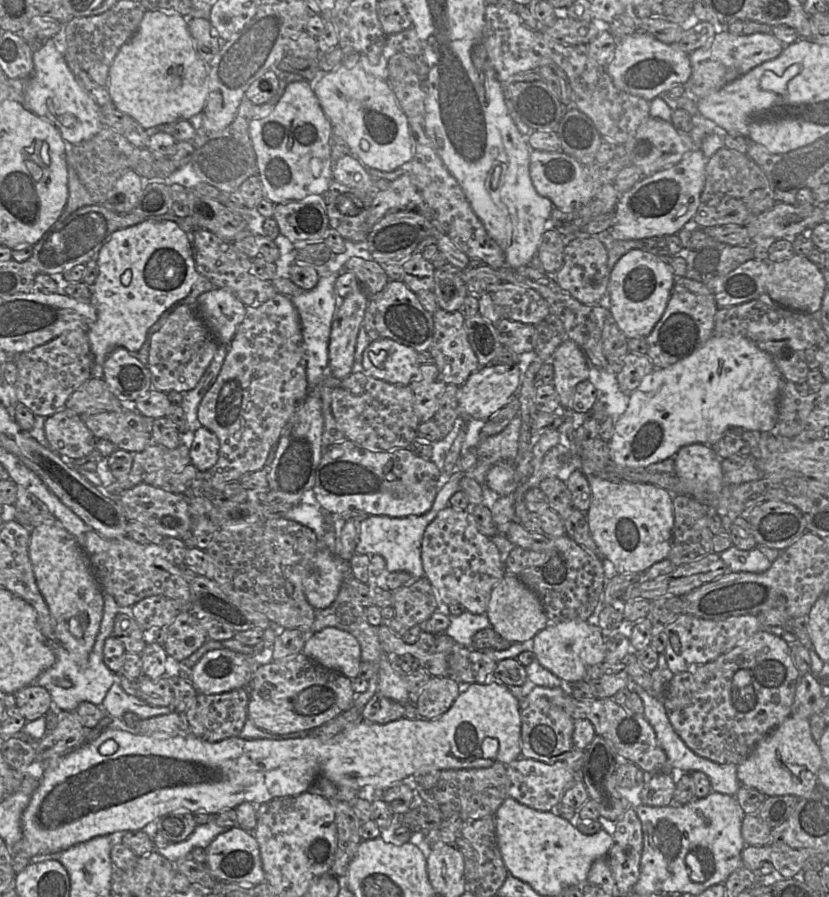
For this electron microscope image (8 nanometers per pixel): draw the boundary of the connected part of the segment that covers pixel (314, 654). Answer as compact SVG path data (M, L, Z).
M335 627L310 633L302 651L323 667L353 680L359 675L360 645L350 633Z

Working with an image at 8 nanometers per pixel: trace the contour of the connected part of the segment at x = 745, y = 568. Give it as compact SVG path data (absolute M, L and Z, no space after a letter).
M732 545L719 555L733 572L763 573L771 566L771 561L757 546L751 550L740 550Z

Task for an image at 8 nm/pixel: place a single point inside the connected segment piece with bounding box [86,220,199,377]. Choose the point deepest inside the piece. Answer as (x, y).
(143, 270)

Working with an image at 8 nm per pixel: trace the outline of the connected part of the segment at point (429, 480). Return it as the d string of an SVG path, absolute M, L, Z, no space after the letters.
M345 438L323 451L313 491L320 508L330 517L355 510L369 516L420 516L433 506L439 476L440 470L431 459L415 455L410 448L373 451Z

